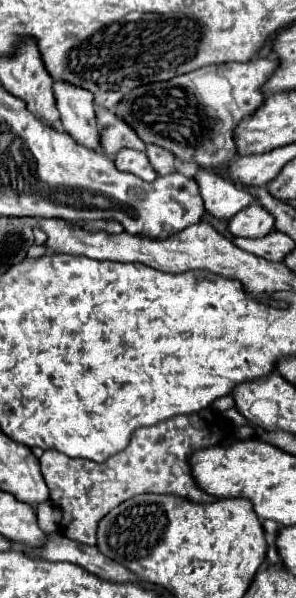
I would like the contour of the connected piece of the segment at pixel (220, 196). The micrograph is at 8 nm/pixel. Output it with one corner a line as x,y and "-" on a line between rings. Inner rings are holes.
199,170
195,180
201,188
201,196
205,200
207,212
217,220
229,222
239,210
255,202
253,194
249,194
247,190
237,190
235,184
231,184
229,180
223,182
221,176
215,176
207,170

